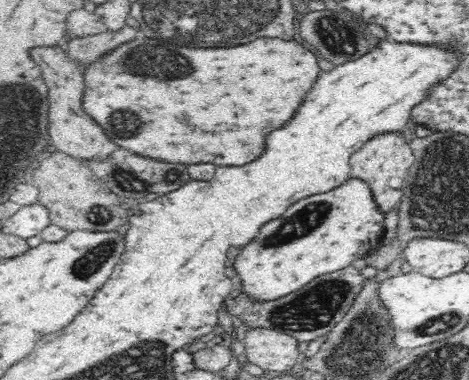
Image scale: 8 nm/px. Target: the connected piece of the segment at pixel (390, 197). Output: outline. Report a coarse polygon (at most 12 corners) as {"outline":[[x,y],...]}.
{"outline":[[402,135],[375,136],[351,158],[376,210],[397,210],[411,147]]}

